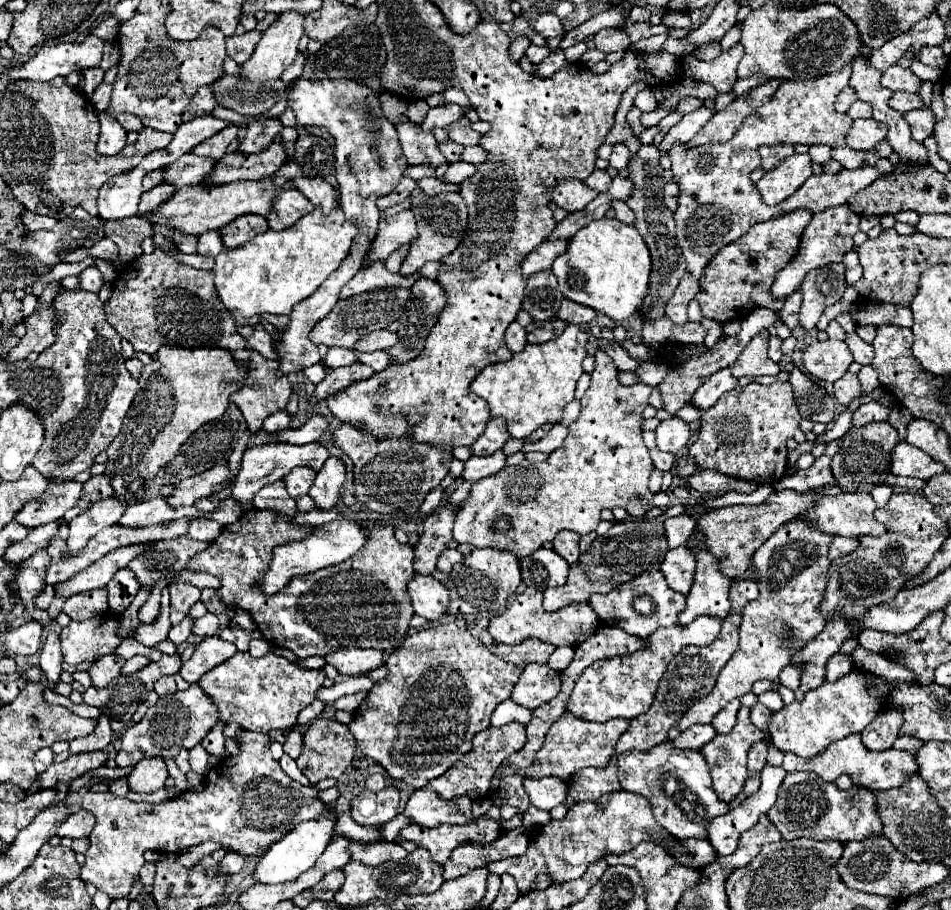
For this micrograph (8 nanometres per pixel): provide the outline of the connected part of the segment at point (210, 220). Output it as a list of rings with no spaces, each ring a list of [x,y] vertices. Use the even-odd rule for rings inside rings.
[[[270,178],[258,180],[258,182],[232,182],[224,186],[206,186],[206,184],[194,184],[194,186],[184,186],[178,188],[162,206],[158,206],[152,212],[146,212],[144,218],[152,226],[166,226],[172,230],[182,230],[184,234],[200,236],[208,230],[218,230],[224,224],[232,222],[236,216],[242,214],[260,214],[268,216],[270,206],[274,200],[274,194],[278,194],[270,182]]]

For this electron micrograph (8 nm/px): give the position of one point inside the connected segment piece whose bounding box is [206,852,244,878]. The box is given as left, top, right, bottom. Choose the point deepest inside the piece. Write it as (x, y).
(231, 863)

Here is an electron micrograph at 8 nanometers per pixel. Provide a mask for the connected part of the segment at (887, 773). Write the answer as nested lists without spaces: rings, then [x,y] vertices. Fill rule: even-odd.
[[[852,734],[850,738],[842,738],[838,742],[832,742],[828,750],[822,752],[822,756],[812,758],[806,762],[804,758],[798,758],[796,754],[784,754],[784,764],[782,768],[786,772],[796,772],[796,770],[810,770],[818,774],[824,782],[836,782],[840,774],[848,774],[856,786],[866,787],[870,790],[886,790],[900,786],[906,780],[906,774],[916,772],[916,762],[910,752],[902,750],[886,750],[886,752],[872,752],[866,750],[860,742],[858,734]]]

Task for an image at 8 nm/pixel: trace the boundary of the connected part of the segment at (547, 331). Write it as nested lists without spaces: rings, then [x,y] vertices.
[[[548,320],[548,322],[540,324],[536,330],[528,332],[526,340],[530,344],[542,344],[542,342],[548,342],[548,340],[560,336],[564,332],[564,328],[566,328],[566,322],[562,322],[562,320]]]

